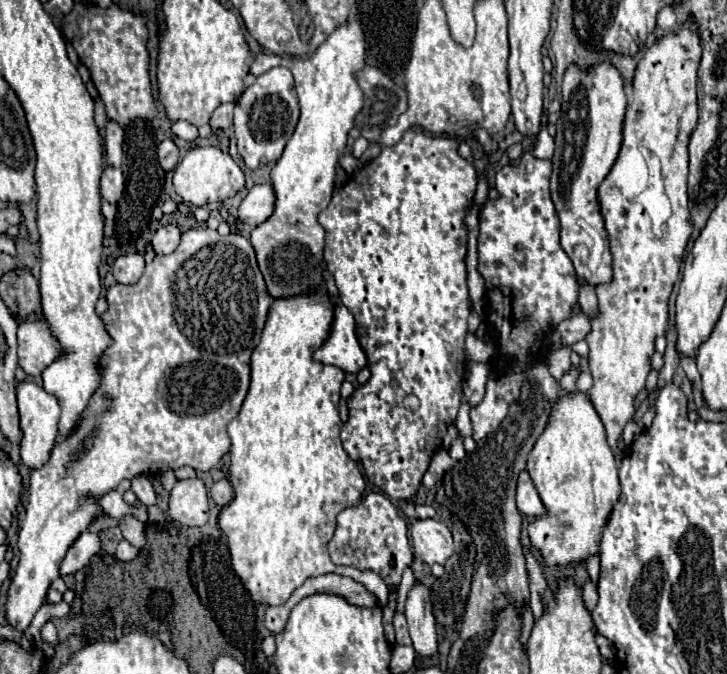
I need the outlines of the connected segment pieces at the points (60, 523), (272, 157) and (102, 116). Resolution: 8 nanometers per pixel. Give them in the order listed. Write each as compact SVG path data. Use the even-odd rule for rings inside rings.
M192 228L186 230L182 234L180 246L168 254L168 256L156 256L144 270L142 278L132 284L132 286L122 286L122 284L114 284L112 288L108 288L106 294L108 300L108 310L102 314L102 324L106 328L106 332L112 338L112 344L104 350L104 354L100 356L100 386L96 388L96 392L92 394L88 406L84 408L84 412L80 414L74 430L68 436L60 436L58 442L54 444L48 462L42 468L32 470L30 476L30 498L28 498L28 508L26 508L26 518L22 522L20 534L18 534L18 550L20 550L20 560L18 560L18 568L10 580L8 586L8 598L6 598L6 620L10 626L14 626L18 632L24 632L34 614L38 612L38 608L42 606L42 602L46 600L46 592L52 584L52 580L60 578L60 564L68 552L68 548L74 544L74 540L88 530L88 526L102 514L102 508L98 504L100 494L108 494L110 490L114 490L120 480L124 478L134 478L138 474L156 474L156 472L166 472L166 470L176 470L180 466L190 466L196 472L208 472L212 468L218 466L220 458L230 450L230 436L226 432L228 422L238 414L244 396L248 392L248 384L250 384L250 354L256 348L258 340L260 340L260 332L264 328L266 322L266 314L270 308L270 294L266 290L266 282L262 278L262 272L256 264L256 254L254 248L250 244L250 240L246 240L240 234L228 234L228 236L220 236L216 230L210 228Z
M278 66L268 70L264 76L258 76L256 82L244 90L234 108L234 136L238 142L238 154L242 156L244 164L254 170L262 164L262 158L266 162L276 162L282 156L286 142L294 134L298 116L300 106L290 68Z
M96 98L94 100L94 105L95 105L95 108L94 108L95 124L100 130L102 130L106 127L107 122L108 122L106 111L105 111L105 106L100 98Z

